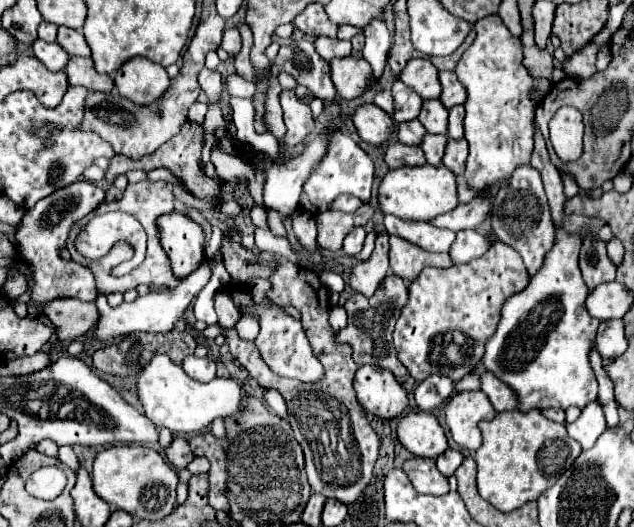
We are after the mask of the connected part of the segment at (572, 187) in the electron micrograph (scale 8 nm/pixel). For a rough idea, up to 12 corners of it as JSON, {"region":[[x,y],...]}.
{"region":[[561,172],[564,193],[570,200],[580,188],[571,174]]}

